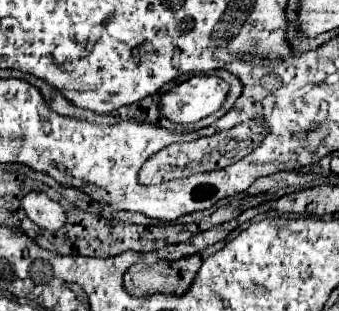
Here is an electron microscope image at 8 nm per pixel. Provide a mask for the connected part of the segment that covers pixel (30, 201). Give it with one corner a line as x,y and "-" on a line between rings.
31,192
29,196
23,198
21,204
23,204
27,216
37,226
41,226
45,230
59,230
67,220
63,208
57,202
53,202
49,196
41,194
41,192

